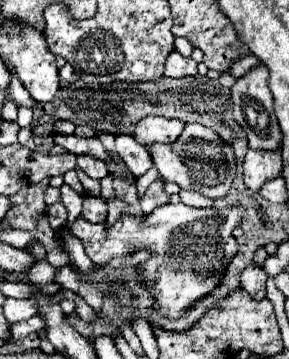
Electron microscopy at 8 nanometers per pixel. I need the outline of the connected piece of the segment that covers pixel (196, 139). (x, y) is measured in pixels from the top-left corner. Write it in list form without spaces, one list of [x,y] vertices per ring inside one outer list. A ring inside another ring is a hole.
[[[185,124],[183,134],[173,144],[149,144],[149,154],[163,180],[175,182],[179,188],[199,192],[207,198],[225,196],[235,178],[233,150],[203,124]]]

